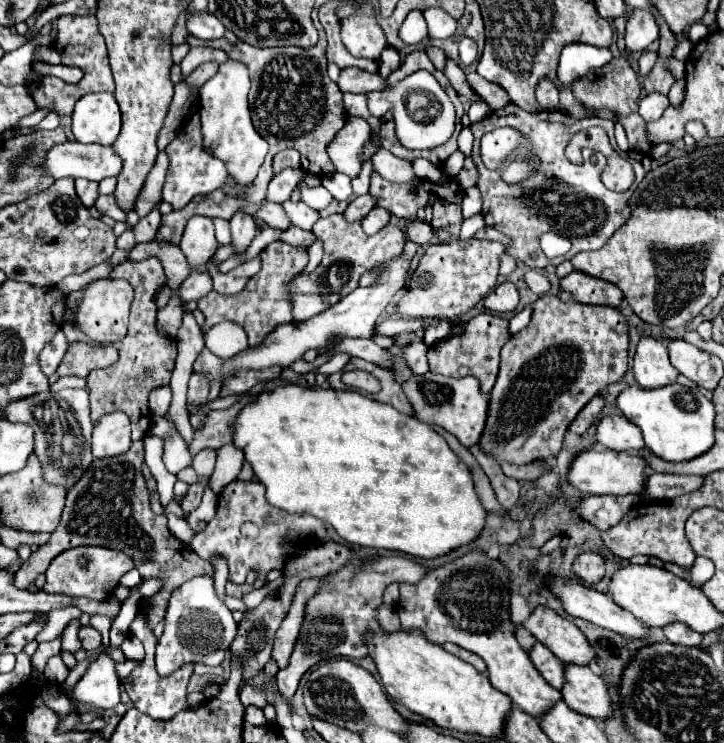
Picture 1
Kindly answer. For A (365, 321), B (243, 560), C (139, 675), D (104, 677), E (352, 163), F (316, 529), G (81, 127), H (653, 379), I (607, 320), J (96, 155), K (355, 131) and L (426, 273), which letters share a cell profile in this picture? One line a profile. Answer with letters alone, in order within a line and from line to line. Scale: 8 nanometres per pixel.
A
B F
C
D
E K
G
H
I
J
L

